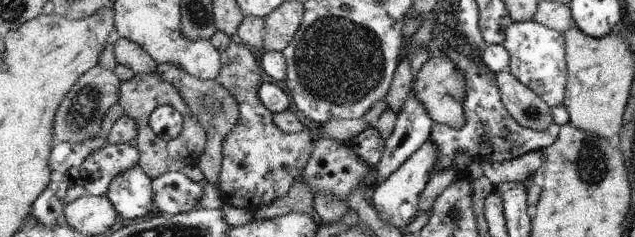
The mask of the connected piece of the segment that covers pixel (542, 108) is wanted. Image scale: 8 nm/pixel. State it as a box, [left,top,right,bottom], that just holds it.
[495,69,554,131]

